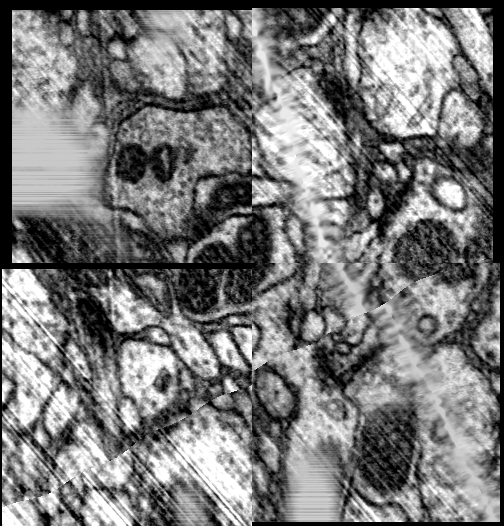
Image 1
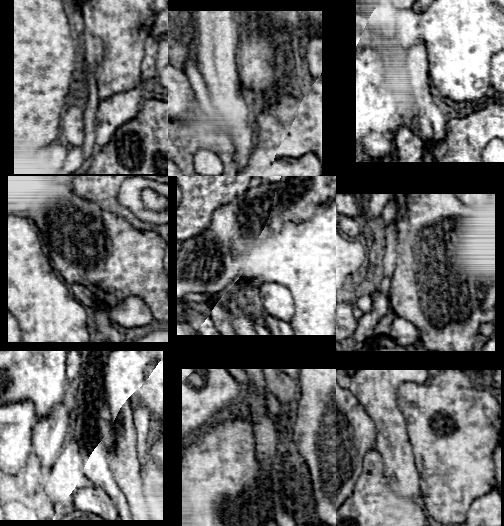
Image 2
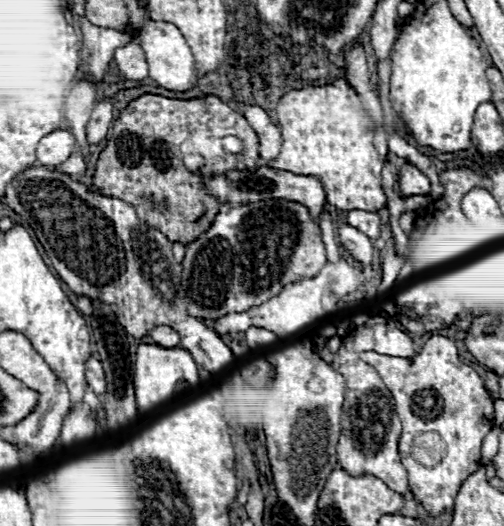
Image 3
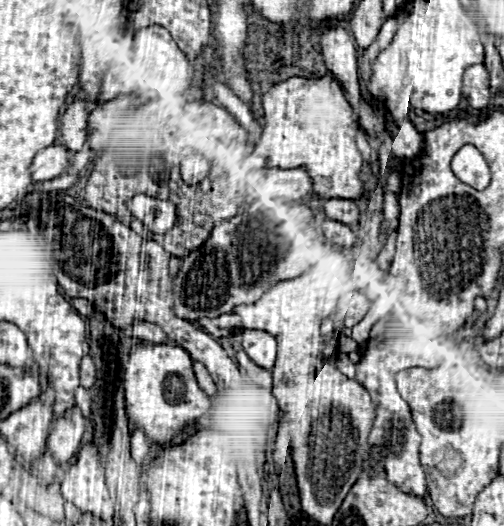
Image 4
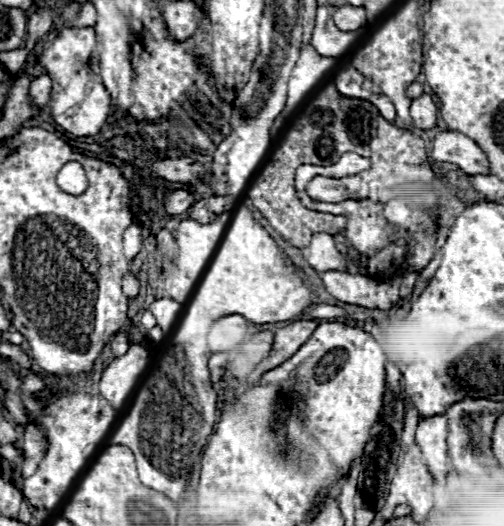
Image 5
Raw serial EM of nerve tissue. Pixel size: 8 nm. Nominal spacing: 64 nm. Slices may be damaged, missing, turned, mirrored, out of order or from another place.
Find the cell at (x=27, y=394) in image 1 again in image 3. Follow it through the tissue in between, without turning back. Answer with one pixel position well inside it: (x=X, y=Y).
(x=40, y=432)

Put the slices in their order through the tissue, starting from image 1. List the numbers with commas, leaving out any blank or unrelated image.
1, 3, 4, 2, 5

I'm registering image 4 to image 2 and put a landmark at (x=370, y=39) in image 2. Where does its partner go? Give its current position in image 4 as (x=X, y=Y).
(x=331, y=76)

